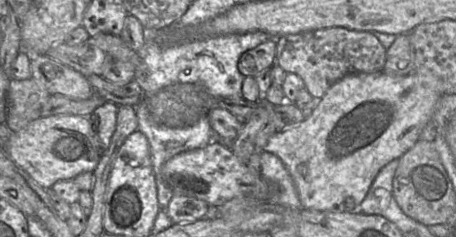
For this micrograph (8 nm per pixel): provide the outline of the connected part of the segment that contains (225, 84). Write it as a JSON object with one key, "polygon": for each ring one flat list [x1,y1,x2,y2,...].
{"polygon":[[145,28,146,41,137,52,140,64,134,79,144,91,142,100,134,110,137,128,149,142,161,210,168,207,174,195,162,176,164,164,179,153,205,146,217,139,209,121,210,109,227,100,242,98,245,76,238,69,239,59,246,51,271,38,265,32,255,31,163,44,159,39,165,31,168,30,149,31]]}

